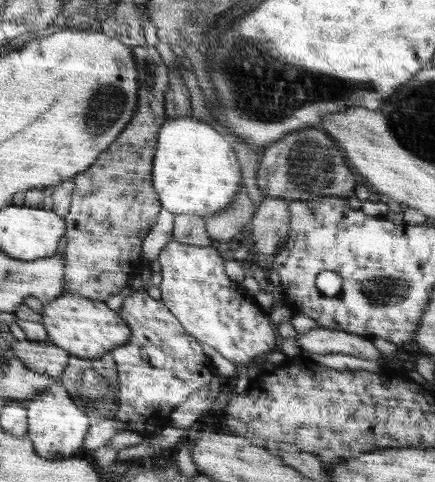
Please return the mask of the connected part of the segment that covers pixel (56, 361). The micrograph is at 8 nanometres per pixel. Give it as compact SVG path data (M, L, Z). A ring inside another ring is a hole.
M26 339L16 343L18 355L37 372L62 378L70 365L71 353L52 343L38 342Z

